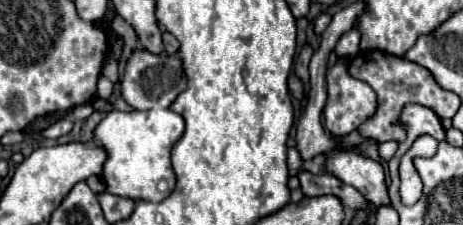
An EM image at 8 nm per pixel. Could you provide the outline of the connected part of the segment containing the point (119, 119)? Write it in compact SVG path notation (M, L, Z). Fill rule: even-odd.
M130 110L130 112L108 112L102 122L94 128L94 144L98 140L100 148L106 152L106 162L102 168L102 180L106 190L116 196L132 200L162 202L176 186L176 174L172 170L170 152L172 146L184 134L184 118L174 110ZM160 182L168 184L170 192L160 192Z

